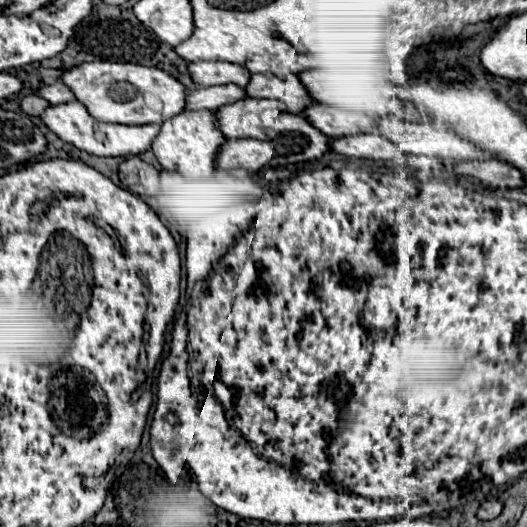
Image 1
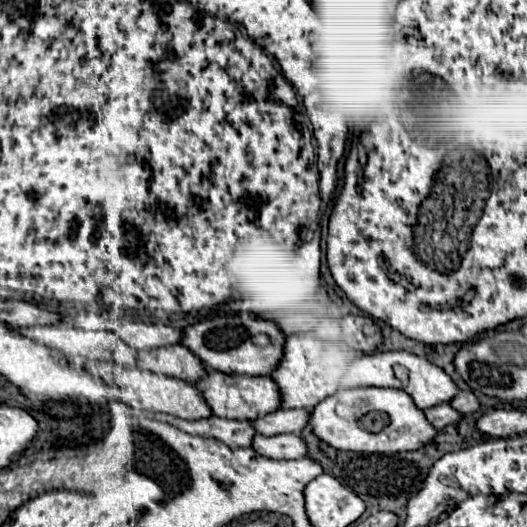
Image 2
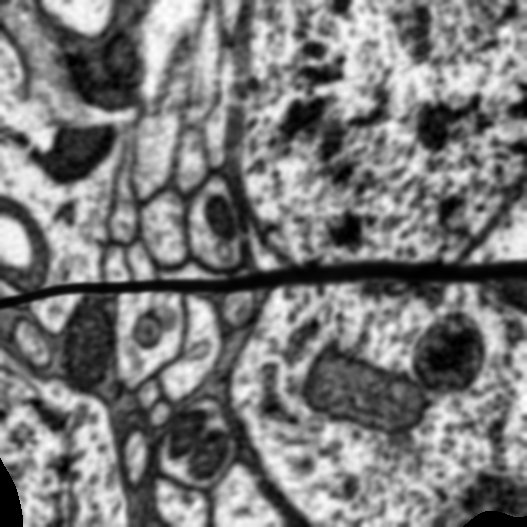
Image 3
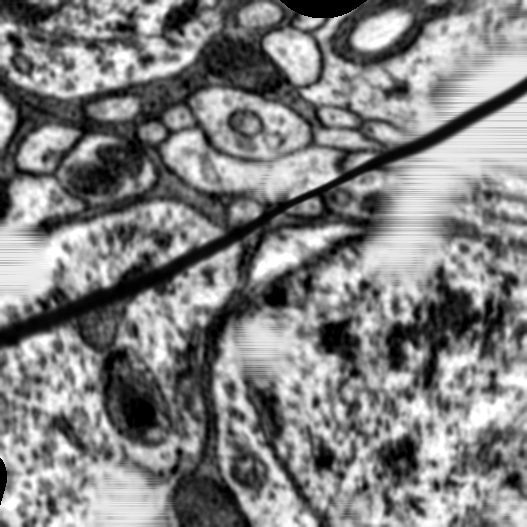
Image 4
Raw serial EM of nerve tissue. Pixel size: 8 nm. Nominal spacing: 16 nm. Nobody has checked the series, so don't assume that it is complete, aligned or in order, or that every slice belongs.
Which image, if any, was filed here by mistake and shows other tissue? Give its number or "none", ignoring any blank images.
none

